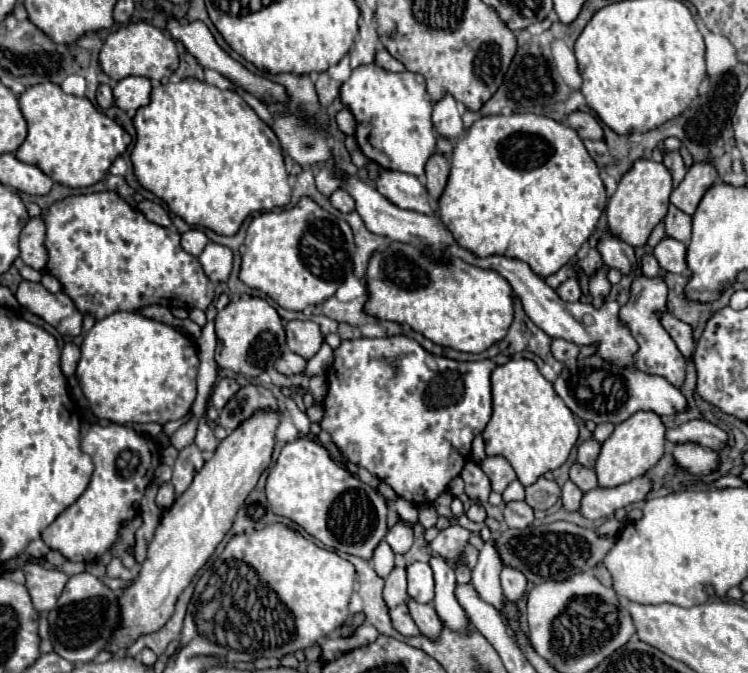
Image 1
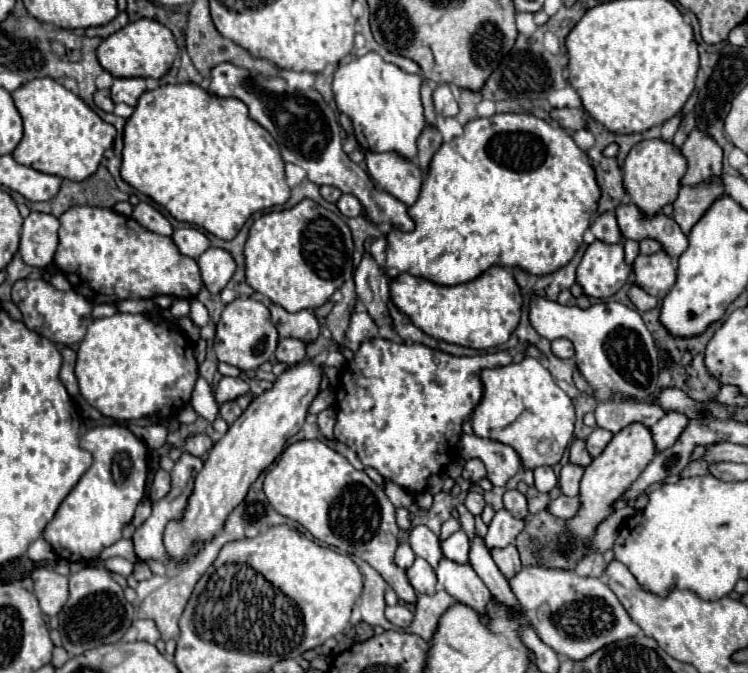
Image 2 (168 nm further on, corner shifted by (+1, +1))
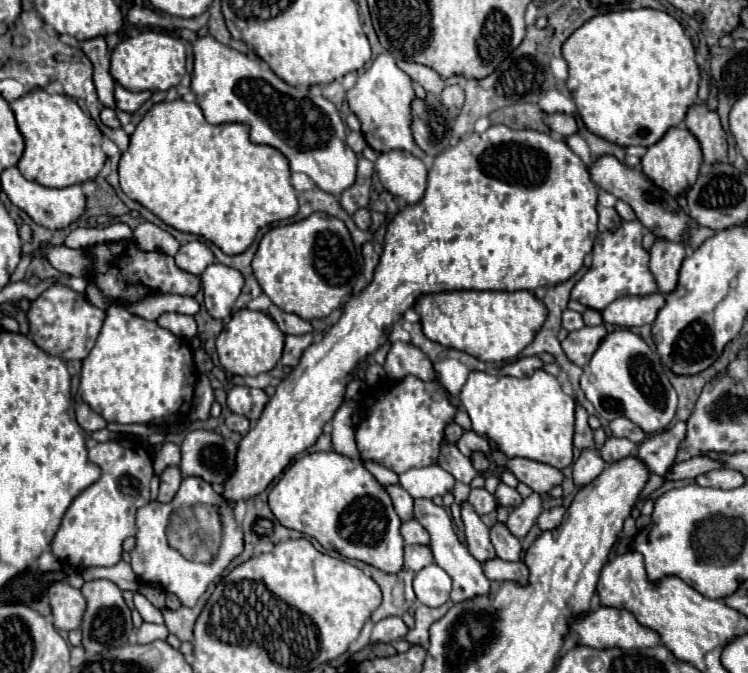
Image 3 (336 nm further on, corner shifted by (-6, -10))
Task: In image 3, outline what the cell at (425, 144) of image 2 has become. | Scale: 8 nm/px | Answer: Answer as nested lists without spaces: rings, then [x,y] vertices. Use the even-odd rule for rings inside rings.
[[[426,93],[424,99],[414,99],[412,105],[412,137],[418,143],[426,155],[436,157],[440,151],[446,149],[450,135],[452,135],[452,123],[454,115],[442,105],[440,97],[434,93]]]

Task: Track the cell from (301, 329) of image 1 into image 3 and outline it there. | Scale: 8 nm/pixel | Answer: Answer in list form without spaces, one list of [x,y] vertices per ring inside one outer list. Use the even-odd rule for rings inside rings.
[[[270,305],[270,315],[272,319],[276,321],[276,325],[280,327],[282,333],[292,333],[292,335],[302,335],[302,333],[310,333],[312,331],[312,325],[304,319],[300,319],[298,315],[292,315],[292,313],[284,313],[280,311],[276,305]]]

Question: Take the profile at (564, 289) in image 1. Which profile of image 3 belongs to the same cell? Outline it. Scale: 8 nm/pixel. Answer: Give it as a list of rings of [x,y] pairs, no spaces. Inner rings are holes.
[[[566,309],[562,313],[562,327],[568,329],[568,331],[576,331],[576,329],[582,329],[584,327],[584,321],[582,321],[582,315],[572,311],[572,309]]]

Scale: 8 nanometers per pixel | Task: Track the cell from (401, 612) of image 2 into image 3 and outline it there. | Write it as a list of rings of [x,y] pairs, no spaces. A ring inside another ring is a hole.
[[[386,617],[374,623],[370,633],[370,643],[394,643],[408,633],[408,627],[400,617]]]

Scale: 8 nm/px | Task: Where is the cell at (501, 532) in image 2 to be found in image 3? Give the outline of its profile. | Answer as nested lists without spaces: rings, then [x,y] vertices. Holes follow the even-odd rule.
[[[532,493],[530,497],[526,497],[526,499],[522,501],[522,505],[518,505],[518,507],[510,513],[506,525],[508,525],[508,529],[510,529],[516,537],[522,539],[522,537],[530,531],[530,527],[536,523],[536,519],[538,519],[540,513],[542,513],[542,499],[540,499],[538,493]]]

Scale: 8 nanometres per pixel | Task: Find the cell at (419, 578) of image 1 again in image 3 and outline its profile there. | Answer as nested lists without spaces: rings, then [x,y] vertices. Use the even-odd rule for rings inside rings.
[[[436,563],[420,569],[414,575],[414,593],[426,607],[440,607],[450,599],[452,579]]]

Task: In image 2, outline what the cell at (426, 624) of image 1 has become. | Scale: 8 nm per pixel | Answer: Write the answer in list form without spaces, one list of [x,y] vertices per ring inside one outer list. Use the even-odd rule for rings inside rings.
[[[299,440],[287,446],[267,470],[263,492],[279,514],[299,522],[317,540],[365,560],[395,590],[399,600],[417,606],[413,586],[405,572],[393,564],[399,536],[395,508],[387,494],[365,472],[353,468],[345,456],[329,448],[323,440]]]

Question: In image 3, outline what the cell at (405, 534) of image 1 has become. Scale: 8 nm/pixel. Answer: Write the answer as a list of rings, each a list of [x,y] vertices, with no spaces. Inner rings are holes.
[[[388,485],[386,487],[386,493],[392,497],[392,503],[394,503],[394,509],[396,513],[402,517],[402,519],[412,519],[412,497],[404,491],[402,485]]]

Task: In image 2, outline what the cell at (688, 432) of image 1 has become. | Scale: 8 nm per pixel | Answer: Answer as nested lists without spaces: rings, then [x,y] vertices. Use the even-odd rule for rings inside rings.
[[[665,414],[653,428],[651,428],[651,434],[653,434],[653,440],[655,440],[655,446],[657,450],[667,450],[671,448],[679,436],[683,434],[683,430],[687,428],[689,424],[689,418],[683,416],[683,414]]]

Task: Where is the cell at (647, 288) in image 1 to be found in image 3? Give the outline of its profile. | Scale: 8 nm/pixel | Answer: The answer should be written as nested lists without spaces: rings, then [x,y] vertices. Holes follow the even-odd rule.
[[[656,239],[650,249],[650,271],[656,277],[660,293],[670,293],[676,289],[678,271],[686,257],[686,245],[666,239]]]

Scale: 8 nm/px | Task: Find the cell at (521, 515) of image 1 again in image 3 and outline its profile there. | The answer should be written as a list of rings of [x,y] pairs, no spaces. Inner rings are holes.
[[[500,483],[500,485],[498,485],[498,489],[496,489],[494,497],[496,497],[496,503],[498,503],[498,505],[506,505],[506,507],[518,507],[518,505],[522,503],[520,493],[518,493],[516,489],[512,489],[512,487],[508,487],[508,485],[504,485],[504,483]]]

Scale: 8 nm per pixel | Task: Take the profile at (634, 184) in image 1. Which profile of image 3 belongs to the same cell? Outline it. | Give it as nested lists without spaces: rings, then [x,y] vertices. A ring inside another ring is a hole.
[[[670,127],[666,131],[666,135],[654,143],[652,147],[648,147],[646,155],[642,157],[642,169],[644,173],[664,191],[668,191],[670,195],[682,195],[686,193],[692,183],[696,183],[696,177],[700,173],[702,167],[702,149],[698,139],[686,129],[686,127]]]

